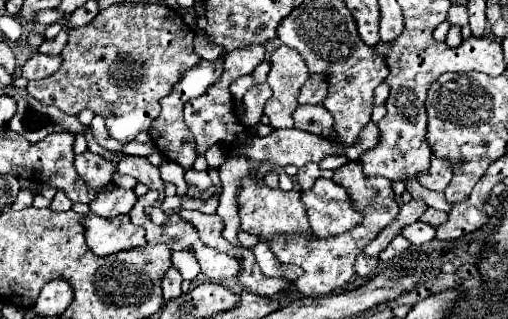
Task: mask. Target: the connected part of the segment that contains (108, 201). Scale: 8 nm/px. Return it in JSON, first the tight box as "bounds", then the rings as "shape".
{"bounds":[89,187,137,217],"shape":[[[111,187],[109,191],[101,191],[95,201],[89,203],[89,209],[99,215],[99,217],[117,217],[117,215],[125,215],[133,209],[133,205],[137,203],[137,195],[131,189],[123,189],[123,187]]]}

